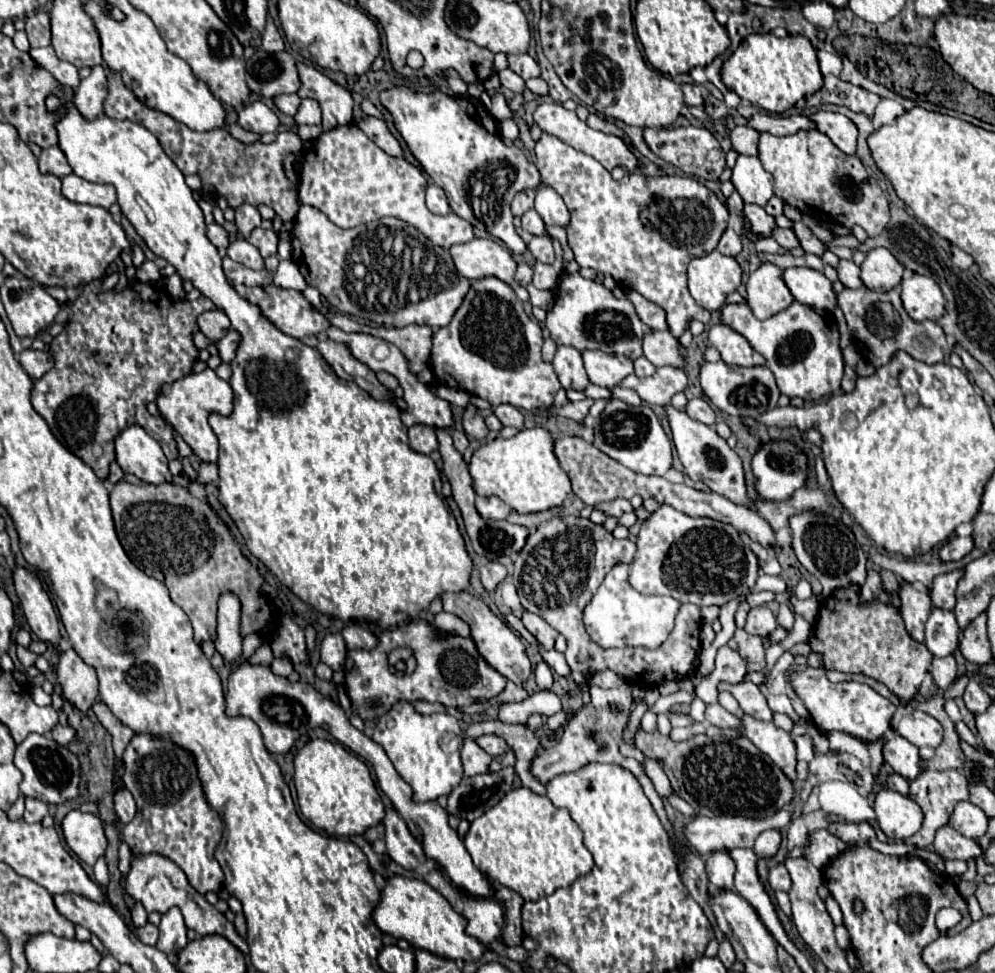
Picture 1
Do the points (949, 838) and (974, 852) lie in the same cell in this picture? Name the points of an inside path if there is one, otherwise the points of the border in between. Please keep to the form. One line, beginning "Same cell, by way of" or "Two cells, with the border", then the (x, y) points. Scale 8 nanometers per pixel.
Same cell, by way of (956, 840)

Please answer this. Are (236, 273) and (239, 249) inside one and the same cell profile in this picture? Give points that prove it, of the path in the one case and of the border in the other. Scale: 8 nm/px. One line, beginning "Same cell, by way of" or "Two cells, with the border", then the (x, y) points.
Two cells, with the border (227, 255), (232, 260), (234, 260), (234, 262), (239, 262), (240, 264), (246, 266), (246, 268), (251, 268), (252, 270), (265, 269)

